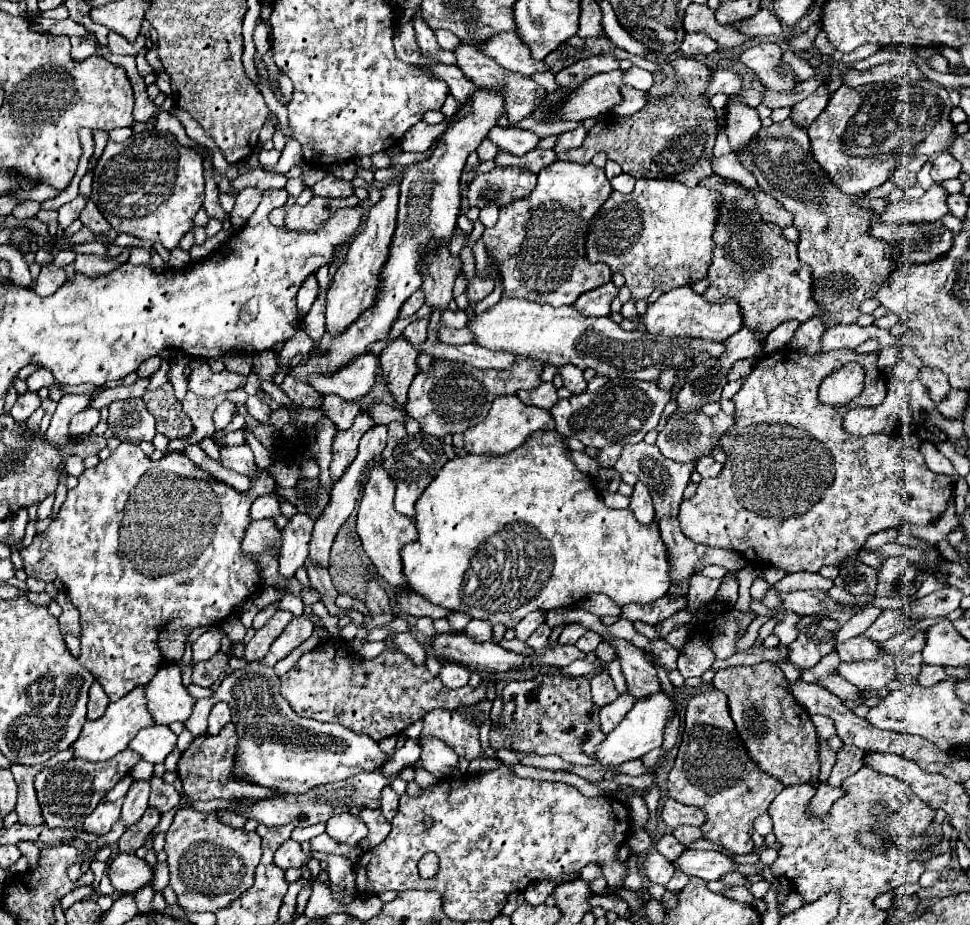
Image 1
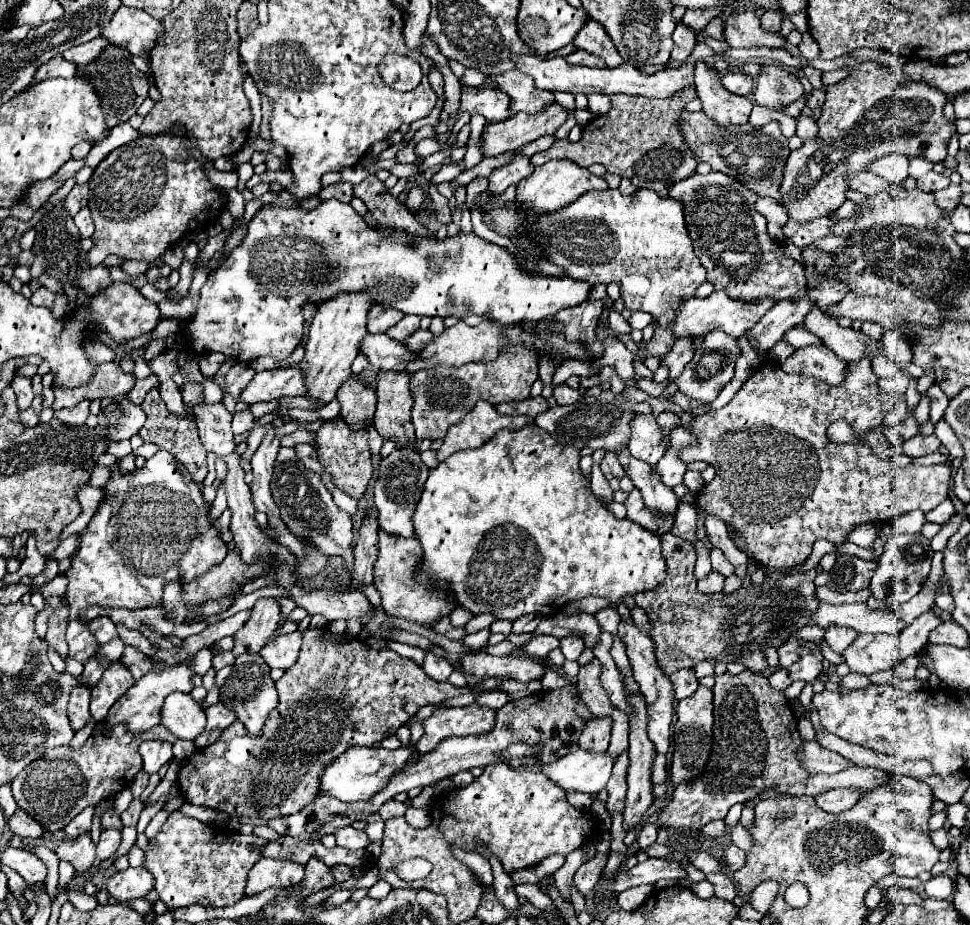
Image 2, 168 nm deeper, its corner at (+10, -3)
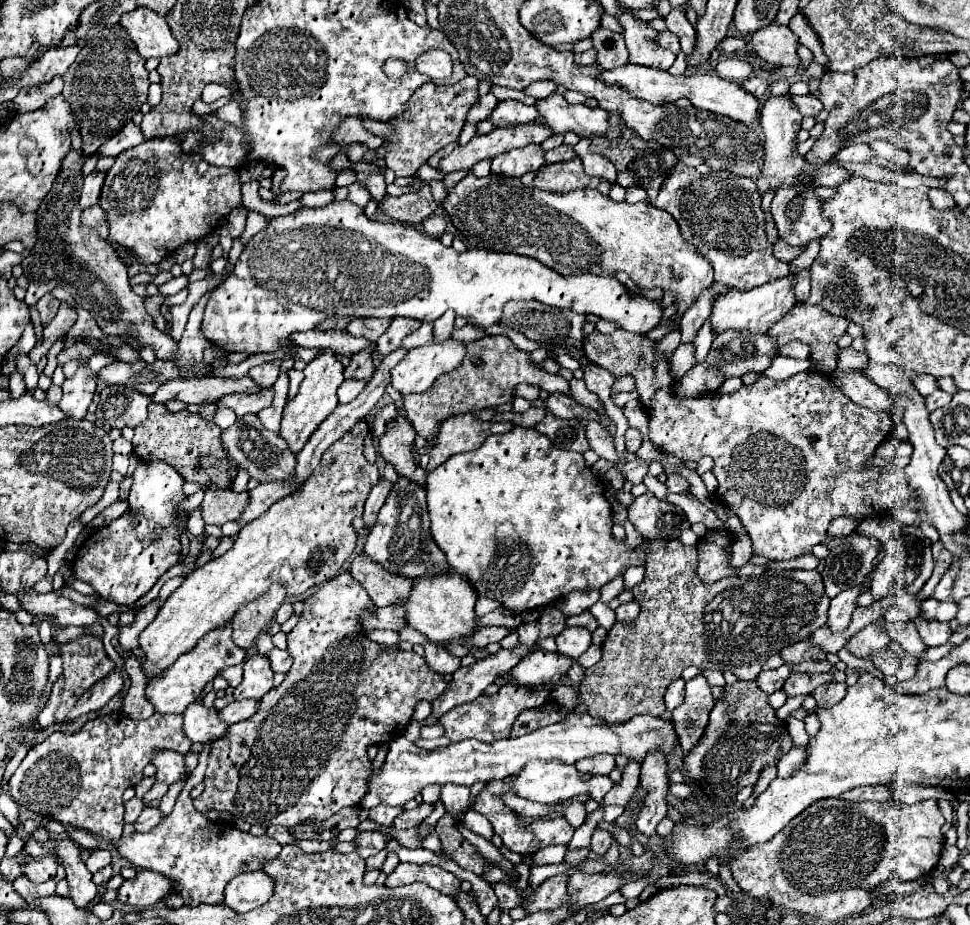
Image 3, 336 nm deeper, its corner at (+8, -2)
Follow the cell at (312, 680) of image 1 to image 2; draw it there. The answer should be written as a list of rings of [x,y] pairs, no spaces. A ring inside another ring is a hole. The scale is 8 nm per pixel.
[[[307,628],[303,634],[303,646],[297,662],[285,670],[285,674],[275,682],[279,692],[279,706],[269,714],[263,728],[263,736],[251,736],[243,724],[233,722],[225,728],[217,742],[197,748],[183,760],[179,772],[179,792],[189,804],[219,808],[229,814],[245,818],[275,818],[285,814],[295,814],[303,806],[311,804],[319,794],[319,776],[323,768],[339,756],[349,746],[373,746],[395,734],[397,728],[407,724],[407,720],[427,704],[441,704],[461,694],[479,694],[491,690],[507,692],[509,700],[533,696],[541,692],[541,680],[533,682],[515,682],[515,680],[495,680],[487,678],[475,686],[455,688],[449,682],[431,680],[419,664],[409,658],[399,656],[391,650],[373,650],[355,636],[349,634],[331,634],[327,628]]]

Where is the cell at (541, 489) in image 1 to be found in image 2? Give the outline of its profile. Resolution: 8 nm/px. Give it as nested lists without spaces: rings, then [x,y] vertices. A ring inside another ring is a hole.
[[[529,424],[521,430],[503,430],[497,432],[487,444],[483,444],[477,450],[461,450],[447,460],[443,460],[437,468],[429,472],[429,478],[425,482],[421,500],[415,508],[413,516],[415,534],[423,548],[423,558],[415,570],[415,582],[447,582],[449,590],[455,594],[455,600],[461,608],[469,610],[473,616],[477,614],[493,614],[501,620],[517,620],[523,614],[541,614],[541,616],[553,616],[555,612],[561,612],[561,608],[567,602],[581,600],[587,596],[599,596],[609,598],[613,606],[625,602],[625,598],[633,598],[639,592],[647,592],[651,588],[657,588],[667,578],[667,564],[663,560],[661,552],[661,536],[643,530],[639,524],[623,518],[617,520],[589,490],[587,480],[583,478],[579,470],[579,450],[571,446],[561,446],[549,432],[543,432],[539,426]]]

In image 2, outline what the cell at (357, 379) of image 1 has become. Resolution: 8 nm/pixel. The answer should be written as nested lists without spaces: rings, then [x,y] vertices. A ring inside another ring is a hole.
[[[301,362],[289,368],[273,368],[257,372],[241,392],[241,400],[247,404],[269,402],[279,396],[303,396],[303,370]]]

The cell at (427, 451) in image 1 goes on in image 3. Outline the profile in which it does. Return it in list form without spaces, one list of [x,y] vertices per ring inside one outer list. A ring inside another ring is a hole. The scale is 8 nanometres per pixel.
[[[399,477],[399,481],[387,497],[387,503],[379,511],[377,523],[371,527],[367,535],[365,557],[385,567],[385,571],[407,579],[421,579],[425,575],[439,575],[451,571],[445,561],[445,553],[437,547],[437,543],[431,537],[429,525],[431,523],[427,515],[425,489],[405,477]]]

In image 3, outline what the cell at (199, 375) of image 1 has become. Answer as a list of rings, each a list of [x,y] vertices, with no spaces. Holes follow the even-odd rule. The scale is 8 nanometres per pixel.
[[[269,361],[263,365],[257,365],[249,371],[249,375],[261,385],[261,387],[271,387],[277,377],[279,377],[279,369],[281,369],[281,361]]]

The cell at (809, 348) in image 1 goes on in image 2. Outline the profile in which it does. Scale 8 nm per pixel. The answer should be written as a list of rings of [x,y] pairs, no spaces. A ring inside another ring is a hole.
[[[811,344],[805,348],[797,348],[785,362],[781,362],[783,372],[809,374],[819,380],[825,380],[831,386],[841,384],[845,378],[845,362],[835,356],[825,344]]]

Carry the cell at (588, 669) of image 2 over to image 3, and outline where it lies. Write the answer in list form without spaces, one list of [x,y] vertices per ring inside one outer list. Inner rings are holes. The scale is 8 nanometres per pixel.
[[[679,539],[675,541],[649,541],[647,543],[647,557],[645,557],[645,577],[641,583],[637,583],[633,589],[633,597],[635,601],[641,605],[641,611],[637,615],[637,619],[627,625],[627,623],[615,623],[611,627],[611,631],[607,633],[607,639],[603,641],[601,649],[603,649],[603,657],[597,665],[589,667],[585,671],[585,681],[583,685],[579,687],[579,699],[583,699],[583,703],[587,705],[587,713],[593,715],[593,717],[599,717],[603,719],[605,723],[613,725],[613,723],[625,723],[629,721],[633,715],[641,715],[641,713],[647,713],[647,715],[653,715],[653,717],[661,717],[665,713],[665,703],[663,703],[663,695],[669,687],[669,683],[673,683],[675,679],[681,677],[681,671],[689,665],[695,665],[697,669],[705,671],[705,669],[711,669],[711,671],[721,671],[721,673],[727,673],[731,671],[737,679],[743,679],[743,681],[753,681],[761,669],[763,669],[763,663],[779,653],[783,647],[799,641],[799,639],[807,639],[809,635],[813,635],[813,631],[817,631],[825,621],[827,621],[827,609],[829,609],[829,597],[825,595],[825,589],[823,589],[823,579],[821,575],[813,569],[813,571],[765,571],[763,575],[751,575],[751,577],[745,577],[745,575],[737,575],[737,577],[727,577],[727,579],[721,579],[717,583],[705,583],[699,579],[697,575],[697,549],[695,547],[685,547]],[[809,573],[809,577],[813,577],[807,585],[803,585],[803,575]]]

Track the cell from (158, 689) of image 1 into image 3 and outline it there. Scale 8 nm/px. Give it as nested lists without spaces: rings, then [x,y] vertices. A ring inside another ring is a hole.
[[[191,703],[183,713],[183,727],[191,743],[211,743],[223,739],[229,733],[229,725],[221,723],[219,711],[205,707],[203,703]]]

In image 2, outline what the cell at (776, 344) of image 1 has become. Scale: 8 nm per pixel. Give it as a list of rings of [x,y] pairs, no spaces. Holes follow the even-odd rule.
[[[791,328],[791,332],[785,332],[783,340],[787,340],[787,344],[791,344],[793,348],[803,348],[807,344],[819,344],[821,342],[817,336],[813,336],[805,328]]]

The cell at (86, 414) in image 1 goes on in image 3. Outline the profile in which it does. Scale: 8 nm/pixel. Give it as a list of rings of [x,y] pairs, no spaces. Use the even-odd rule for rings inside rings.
[[[81,363],[75,375],[63,381],[61,385],[63,397],[59,401],[59,407],[73,419],[83,419],[87,415],[89,403],[93,401],[95,385],[97,385],[97,375],[87,367],[87,363]]]

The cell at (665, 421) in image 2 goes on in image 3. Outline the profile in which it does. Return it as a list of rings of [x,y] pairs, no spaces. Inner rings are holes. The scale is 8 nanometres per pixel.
[[[593,331],[591,335],[585,335],[583,347],[587,359],[607,369],[615,379],[623,375],[635,379],[639,403],[649,415],[649,439],[653,445],[659,445],[681,461],[697,461],[701,457],[713,459],[713,473],[719,481],[715,497],[741,517],[753,541],[755,555],[781,561],[811,553],[811,547],[823,543],[829,523],[841,515],[857,519],[877,517],[903,503],[917,509],[917,501],[909,495],[903,469],[863,465],[863,461],[871,459],[881,441],[891,433],[891,417],[855,405],[847,395],[841,395],[841,389],[831,383],[827,375],[803,371],[785,381],[761,375],[753,385],[743,385],[733,393],[709,393],[703,397],[679,399],[675,393],[679,377],[671,373],[669,359],[657,355],[657,339],[627,331],[615,331],[611,335]]]

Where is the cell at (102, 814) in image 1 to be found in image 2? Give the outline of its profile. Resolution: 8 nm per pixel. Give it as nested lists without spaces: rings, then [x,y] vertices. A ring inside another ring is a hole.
[[[83,832],[77,838],[65,840],[55,848],[55,854],[61,860],[69,860],[77,874],[87,874],[95,866],[95,844],[91,840],[91,832]]]

